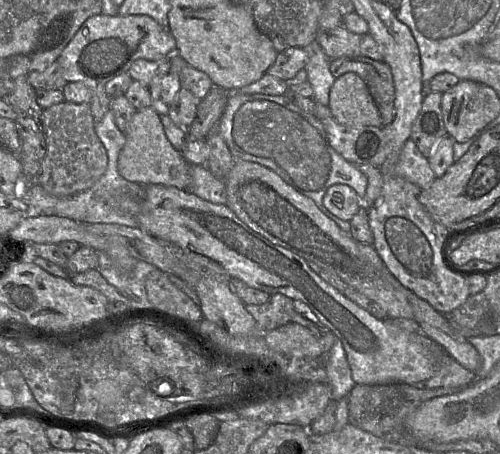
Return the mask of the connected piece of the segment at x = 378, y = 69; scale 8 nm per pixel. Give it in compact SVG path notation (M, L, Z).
M367 57L346 58L333 72L335 78L353 72L365 82L382 119L383 126L390 124L395 117L395 87L389 65Z

